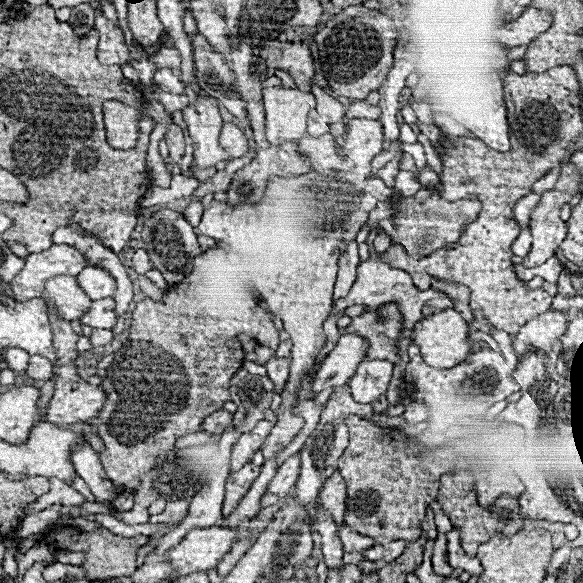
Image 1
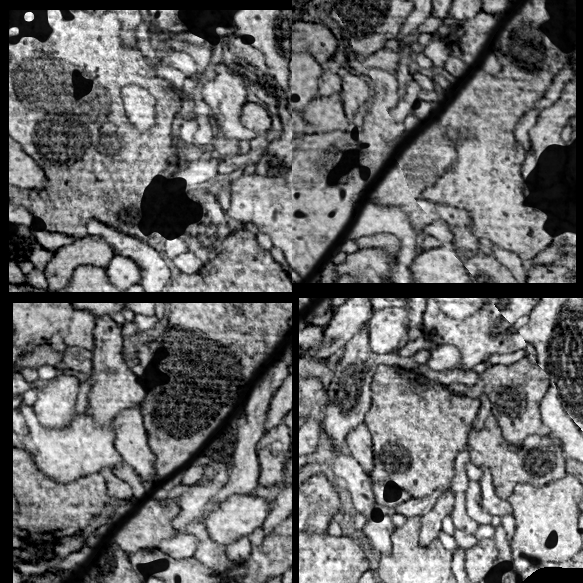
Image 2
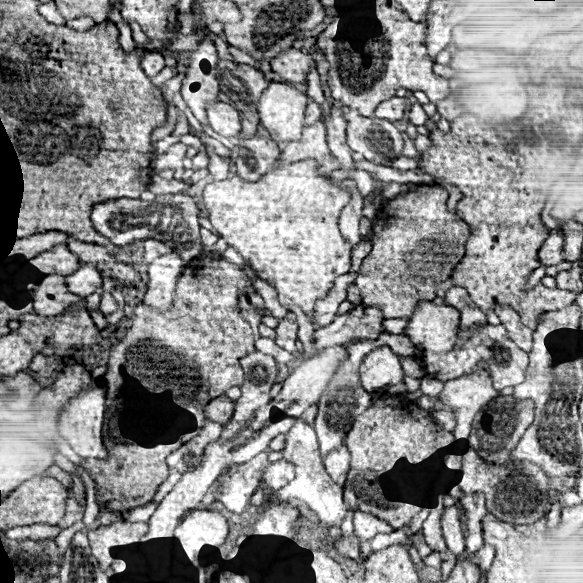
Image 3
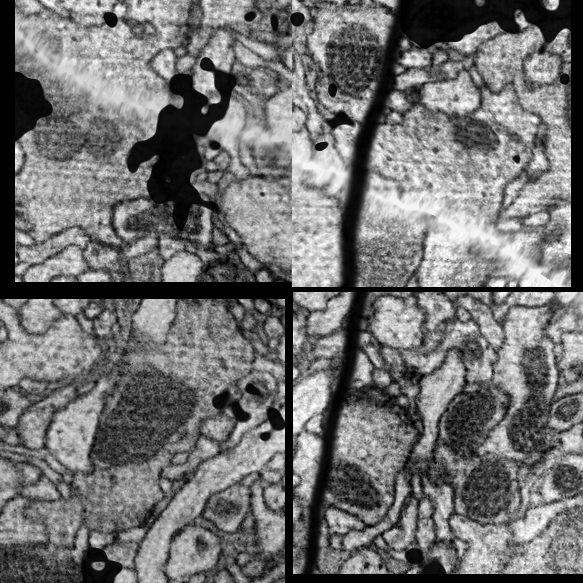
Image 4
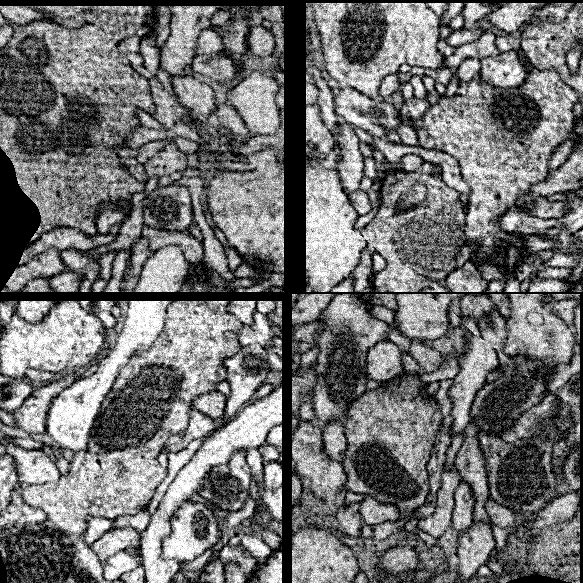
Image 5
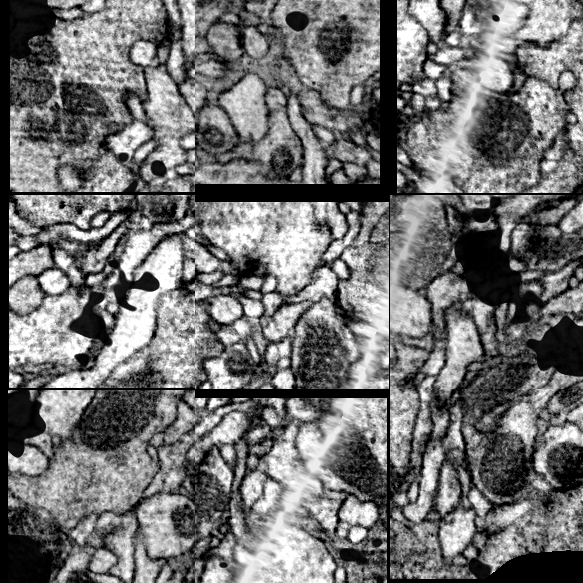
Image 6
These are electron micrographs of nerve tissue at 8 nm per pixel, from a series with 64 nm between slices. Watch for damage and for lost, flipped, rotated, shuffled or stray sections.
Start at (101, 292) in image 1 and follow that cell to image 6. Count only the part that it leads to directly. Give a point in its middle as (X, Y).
(53, 281)

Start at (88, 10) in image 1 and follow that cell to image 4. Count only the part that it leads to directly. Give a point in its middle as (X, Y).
(95, 20)

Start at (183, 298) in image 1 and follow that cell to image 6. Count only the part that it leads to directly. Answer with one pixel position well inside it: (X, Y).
(106, 466)

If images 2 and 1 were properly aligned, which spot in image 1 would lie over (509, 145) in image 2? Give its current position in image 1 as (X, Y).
(508, 223)

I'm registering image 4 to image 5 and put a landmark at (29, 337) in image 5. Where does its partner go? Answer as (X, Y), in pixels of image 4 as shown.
(26, 352)

